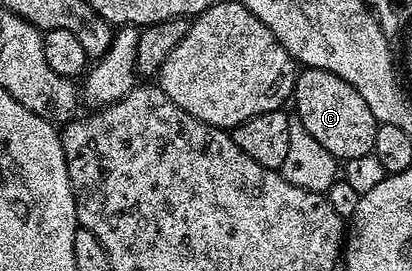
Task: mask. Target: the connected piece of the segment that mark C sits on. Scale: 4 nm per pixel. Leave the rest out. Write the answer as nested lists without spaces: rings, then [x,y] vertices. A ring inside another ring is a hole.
[[[303,67],[294,80],[293,104],[293,111],[300,116],[307,133],[338,162],[373,153],[378,120],[368,110],[368,102],[344,78],[328,70]]]

